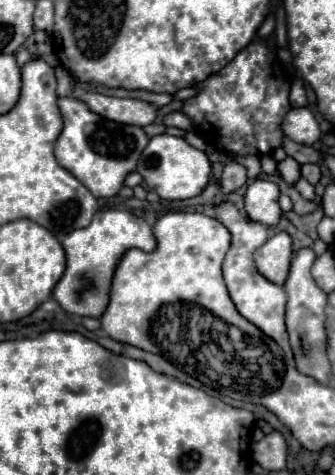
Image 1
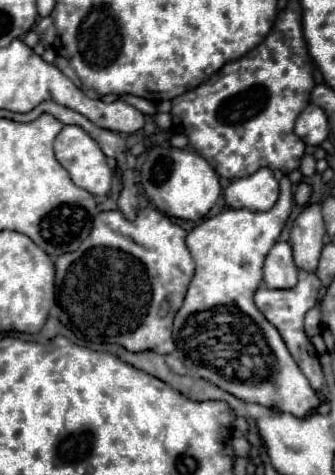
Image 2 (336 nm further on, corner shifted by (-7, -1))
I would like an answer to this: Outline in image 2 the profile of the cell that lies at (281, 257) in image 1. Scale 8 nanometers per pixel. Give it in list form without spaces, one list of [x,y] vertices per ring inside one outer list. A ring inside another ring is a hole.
[[[277,242],[263,264],[263,284],[267,288],[293,288],[297,284],[297,268],[289,242]]]

